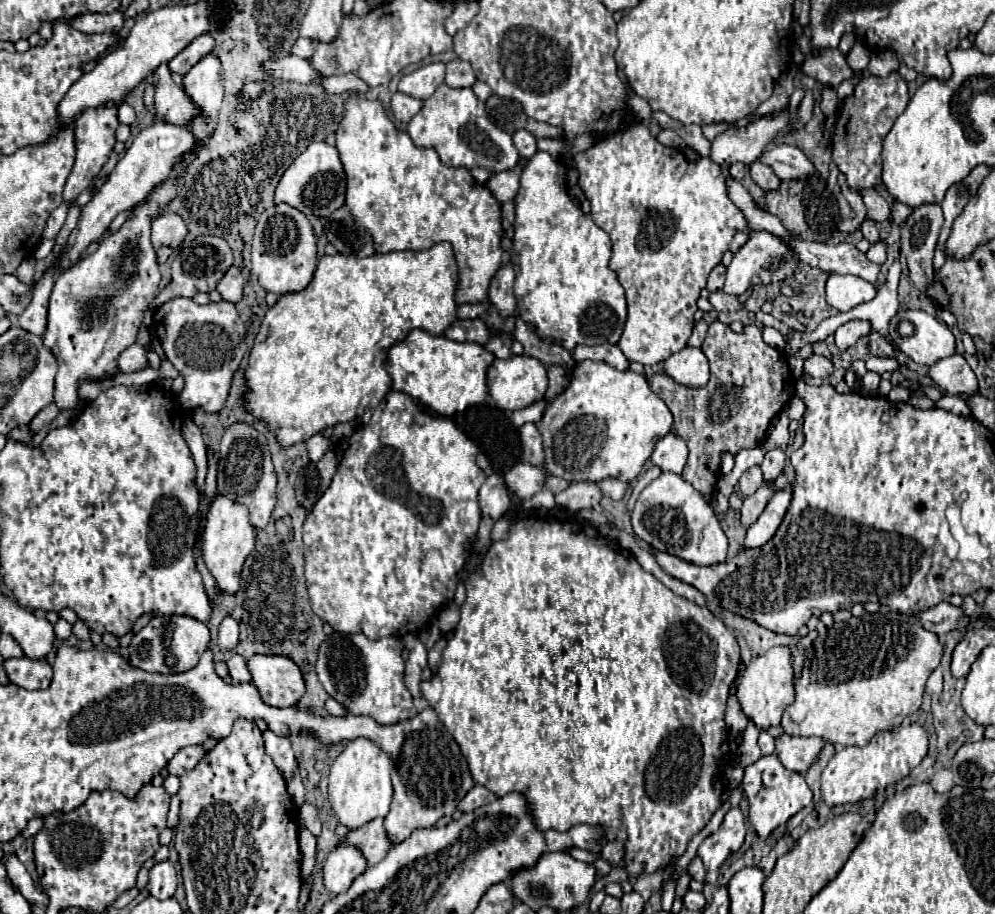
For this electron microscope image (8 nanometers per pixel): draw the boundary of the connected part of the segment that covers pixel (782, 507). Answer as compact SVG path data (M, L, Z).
M778 490L774 494L774 498L768 502L768 506L764 508L764 512L760 514L760 518L748 528L746 532L746 548L760 548L764 546L774 532L778 530L788 506L790 506L790 492L788 490Z

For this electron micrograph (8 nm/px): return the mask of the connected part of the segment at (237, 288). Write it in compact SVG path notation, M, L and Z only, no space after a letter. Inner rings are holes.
M230 266L228 272L224 274L224 278L218 282L218 292L222 296L222 300L226 302L238 302L242 298L242 288L244 288L244 278L240 274L238 266Z

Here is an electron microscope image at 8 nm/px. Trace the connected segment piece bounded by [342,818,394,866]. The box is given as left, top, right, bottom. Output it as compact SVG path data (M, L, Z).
M376 818L356 830L350 830L342 842L358 846L362 850L362 854L366 856L368 866L374 866L380 860L384 860L388 850L394 846L394 842L390 842L390 838L386 838L384 818Z

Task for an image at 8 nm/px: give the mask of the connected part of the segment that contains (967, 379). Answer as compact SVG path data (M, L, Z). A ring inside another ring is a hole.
M954 354L942 358L928 368L928 378L948 394L972 394L978 390L978 380L964 356Z

